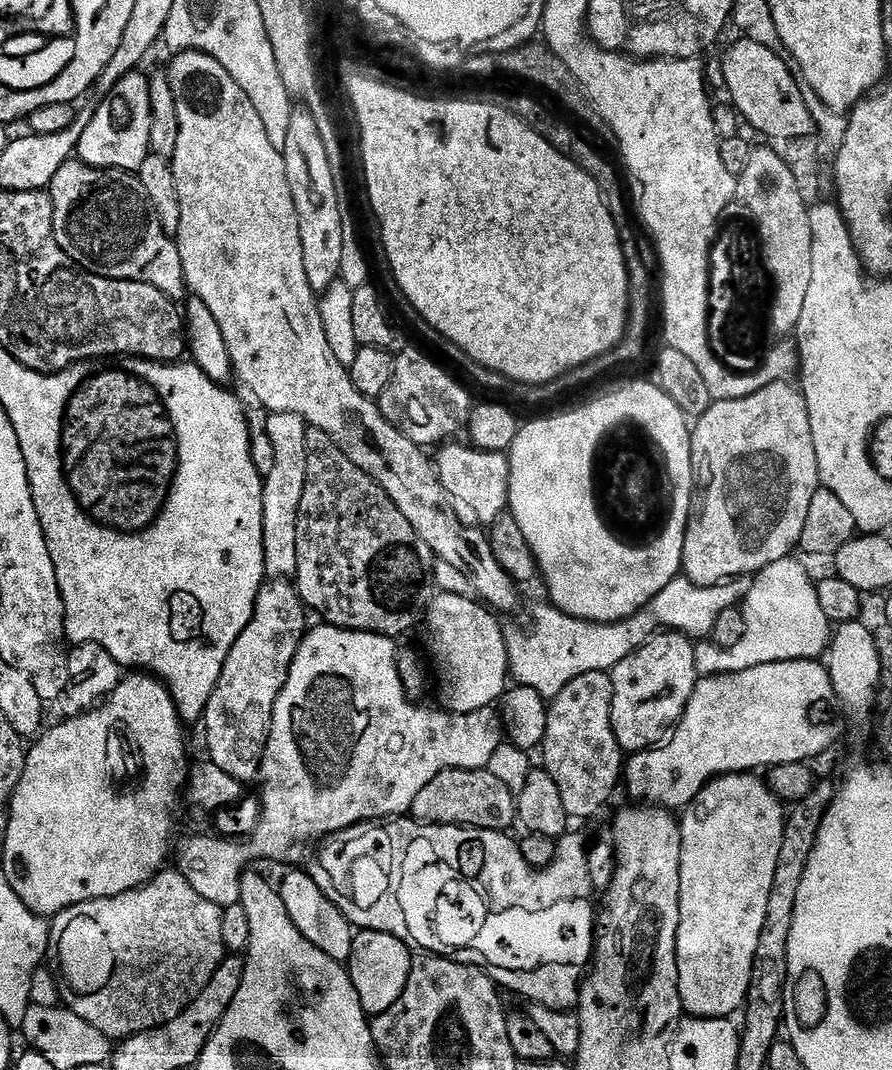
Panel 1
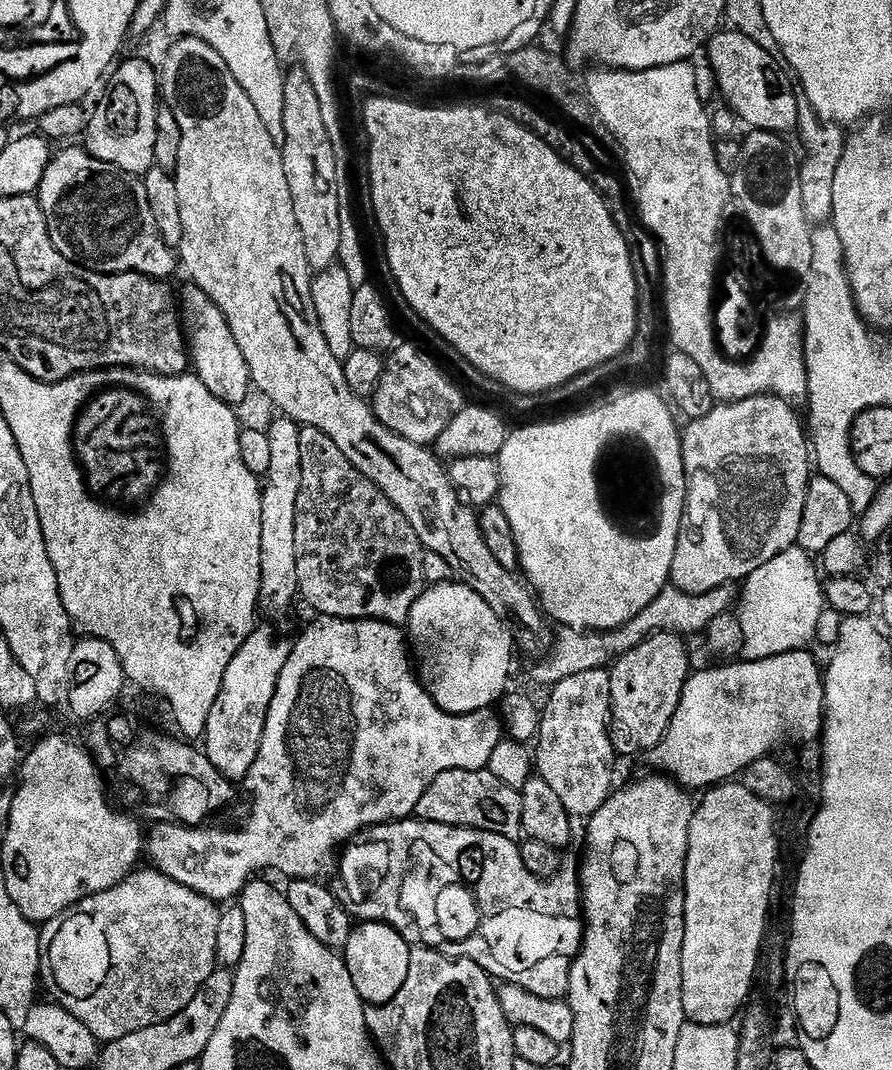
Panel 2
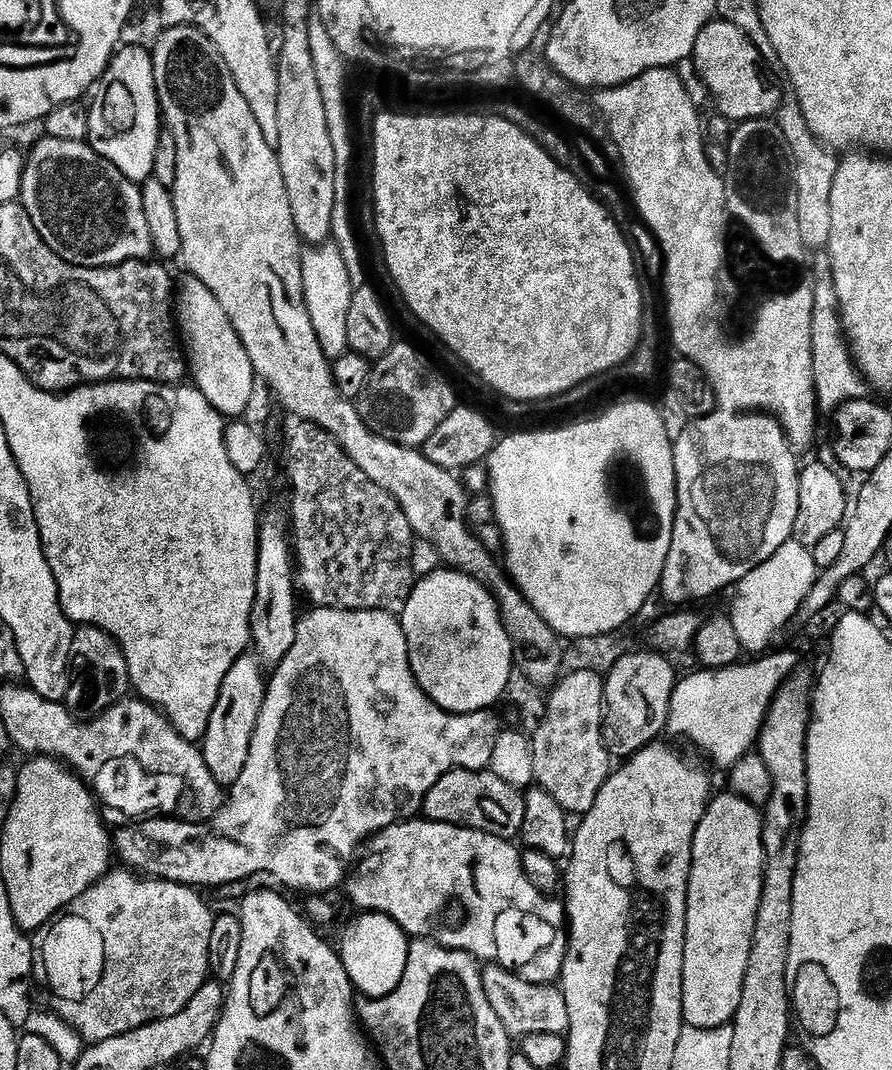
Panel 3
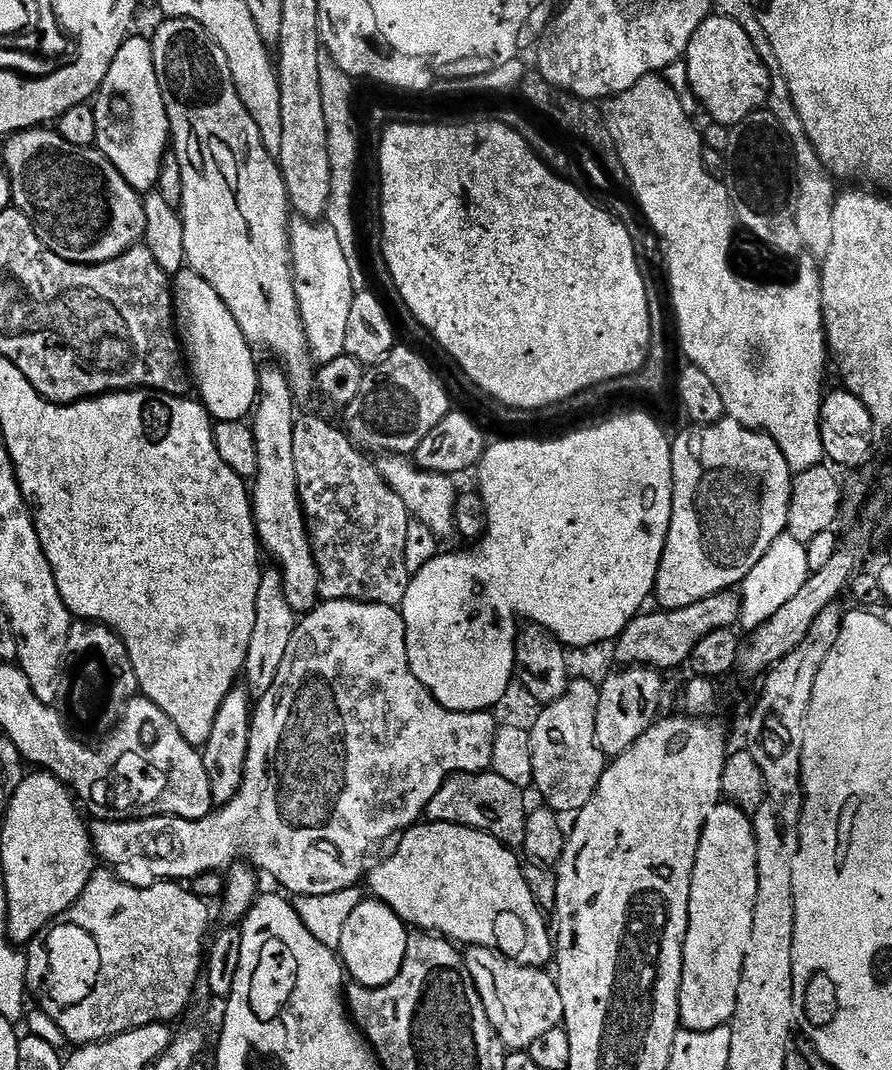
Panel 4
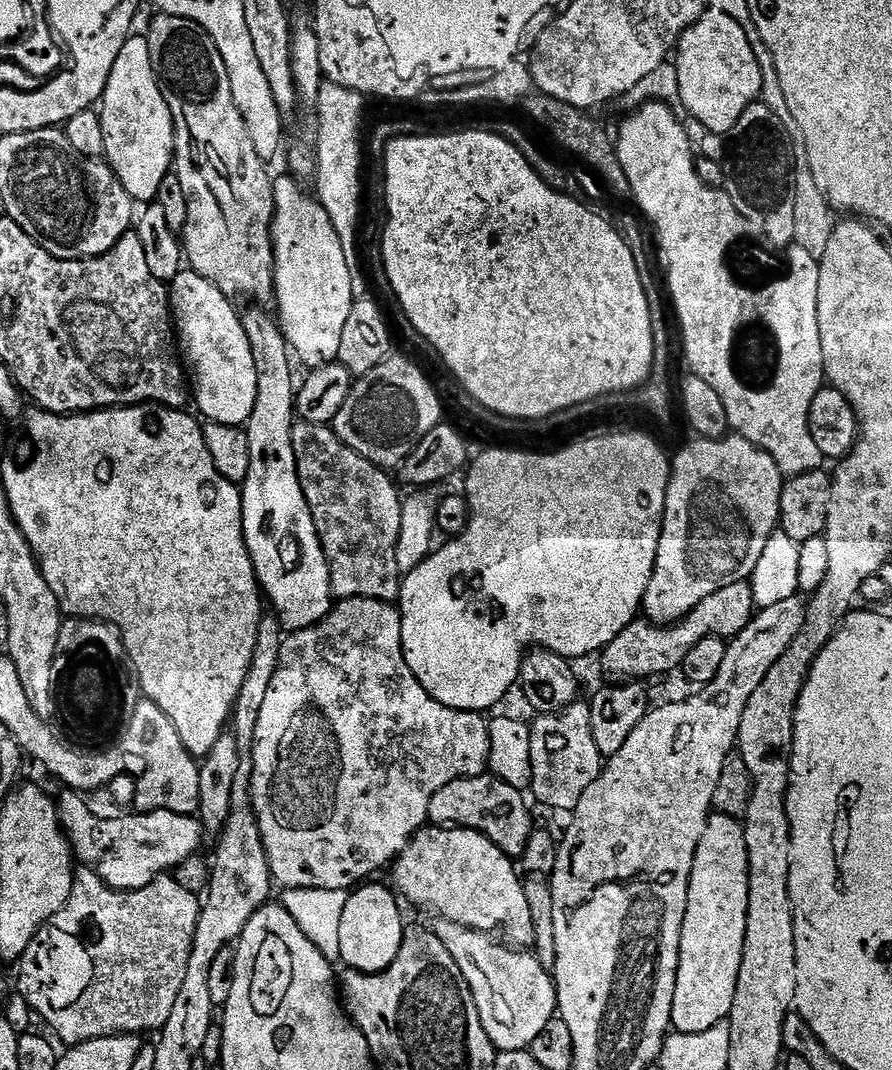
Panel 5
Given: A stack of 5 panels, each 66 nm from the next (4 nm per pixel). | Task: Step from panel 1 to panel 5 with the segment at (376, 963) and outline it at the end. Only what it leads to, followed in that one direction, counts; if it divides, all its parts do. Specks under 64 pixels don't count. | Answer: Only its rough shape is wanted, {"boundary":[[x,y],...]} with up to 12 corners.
{"boundary":[[364,882],[338,925],[340,960],[385,972],[406,921],[391,887]]}

